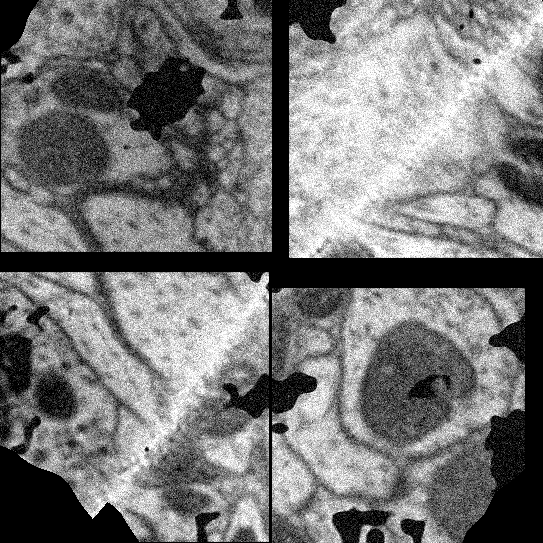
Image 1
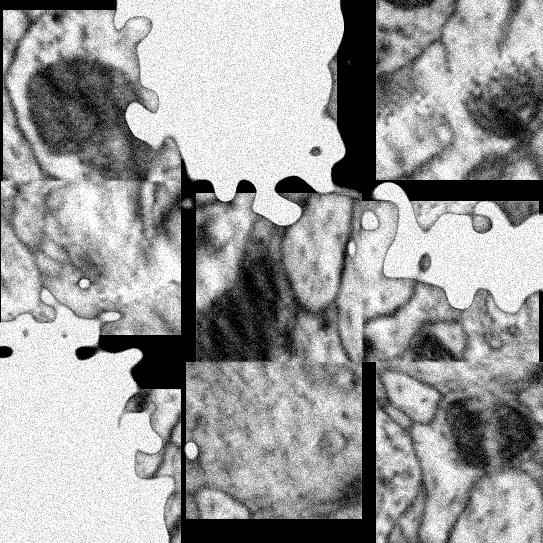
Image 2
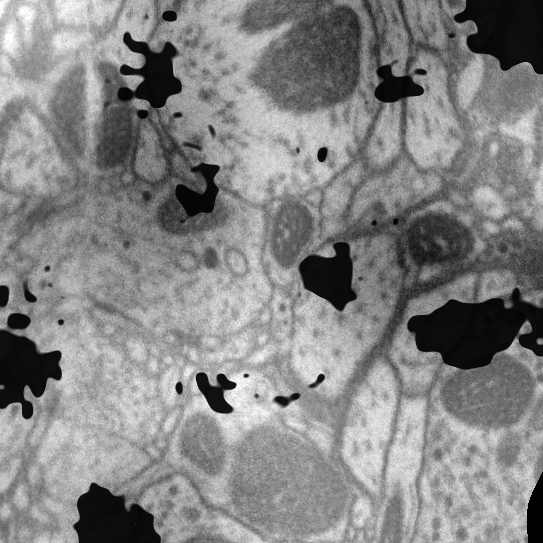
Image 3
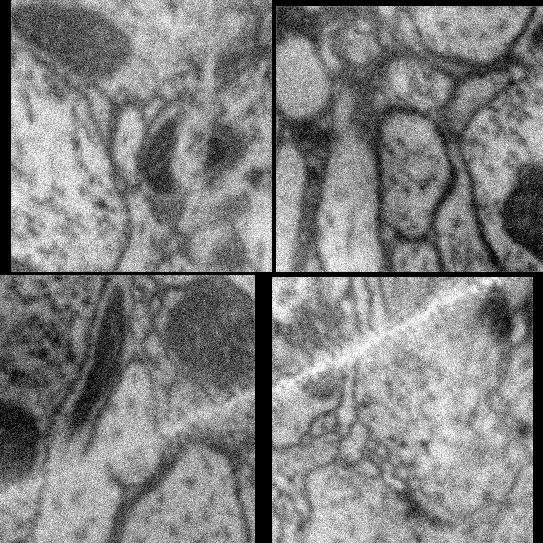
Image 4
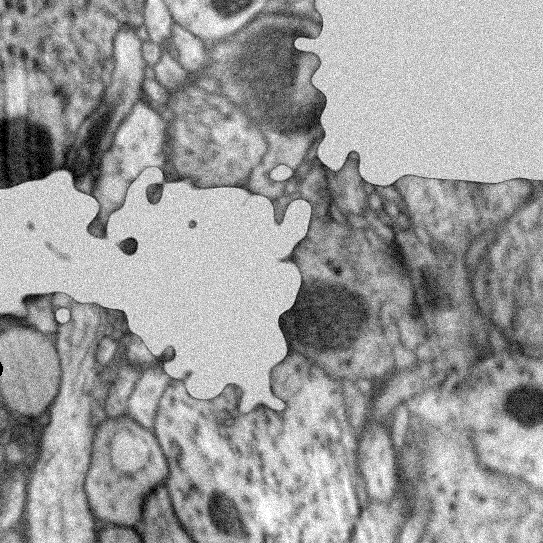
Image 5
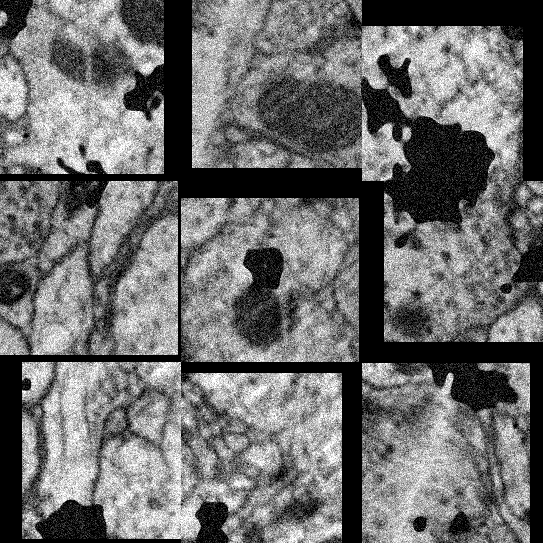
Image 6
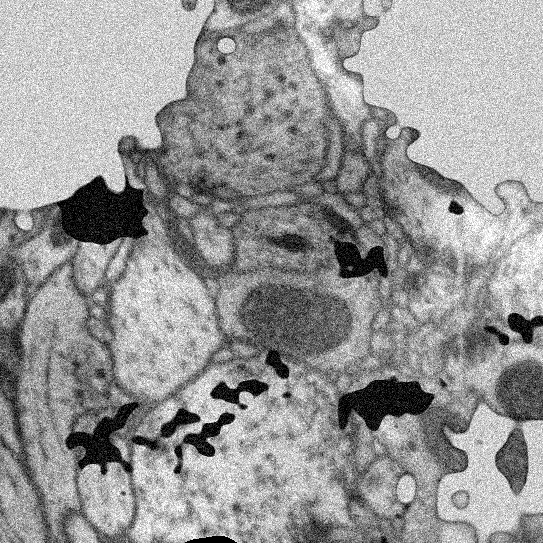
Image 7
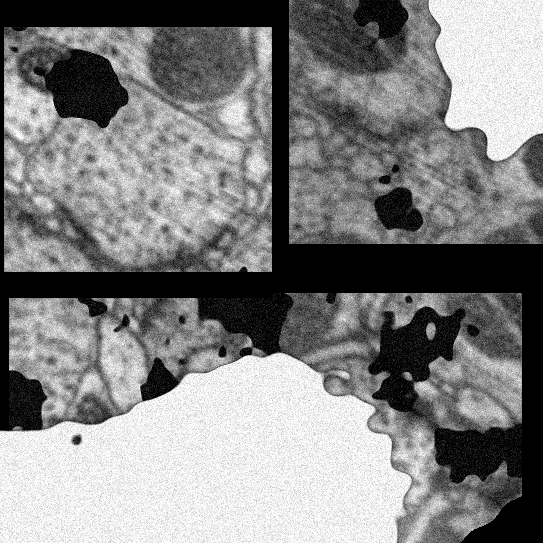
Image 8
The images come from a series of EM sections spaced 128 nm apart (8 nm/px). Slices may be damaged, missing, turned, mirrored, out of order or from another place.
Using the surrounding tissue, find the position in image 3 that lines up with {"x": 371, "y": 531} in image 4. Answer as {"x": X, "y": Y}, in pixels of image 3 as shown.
{"x": 175, "y": 264}

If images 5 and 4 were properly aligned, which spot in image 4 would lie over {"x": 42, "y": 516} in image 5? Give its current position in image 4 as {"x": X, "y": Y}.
{"x": 328, "y": 246}

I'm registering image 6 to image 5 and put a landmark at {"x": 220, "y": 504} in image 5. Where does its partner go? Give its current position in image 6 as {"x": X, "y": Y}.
{"x": 371, "y": 154}

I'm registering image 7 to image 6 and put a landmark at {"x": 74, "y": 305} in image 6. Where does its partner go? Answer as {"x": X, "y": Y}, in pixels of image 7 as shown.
{"x": 72, "y": 295}

